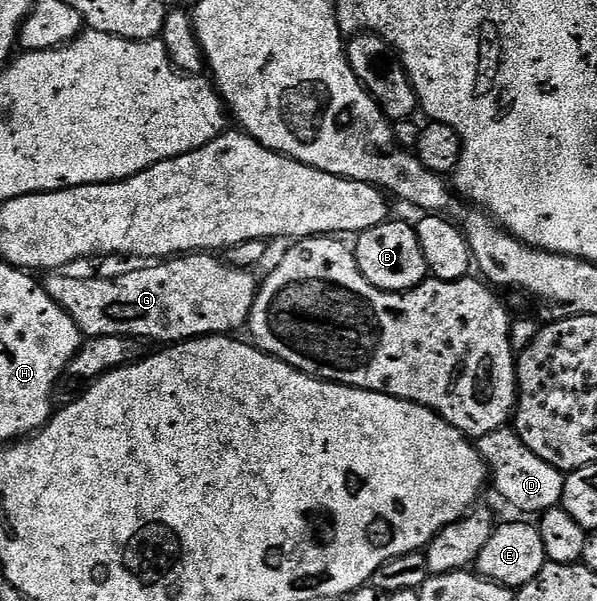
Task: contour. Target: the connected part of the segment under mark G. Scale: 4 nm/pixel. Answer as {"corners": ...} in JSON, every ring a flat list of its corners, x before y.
{"corners":[[181,254,176,258,166,259,164,262,153,262,150,268,137,268,134,272,125,272,122,276,117,276,114,280,76,280,73,276,65,276,69,274,49,274,46,280,43,280,44,288,51,294,57,305,63,310,67,310,67,314,73,316,73,320,81,327,82,333,86,337,94,336,137,336,146,342,152,340,162,340,160,343,165,346,172,345,174,342,184,342,186,340,195,340,210,334,233,334,236,328,244,329,249,323,249,315,253,309,253,303,257,298,257,290,259,280,253,277,252,271,243,268,234,268,232,264,224,259,216,260,218,257,213,254]]}

